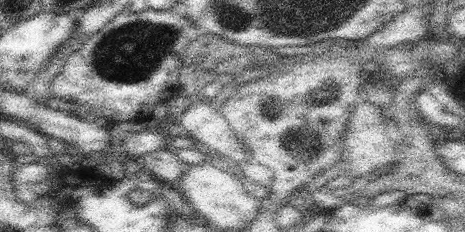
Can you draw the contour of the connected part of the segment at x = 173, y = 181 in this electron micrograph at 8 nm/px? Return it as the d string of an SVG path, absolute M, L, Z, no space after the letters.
M167 149L145 155L140 164L151 170L158 179L172 186L178 185L185 173L183 161L179 159L178 154L169 152Z

